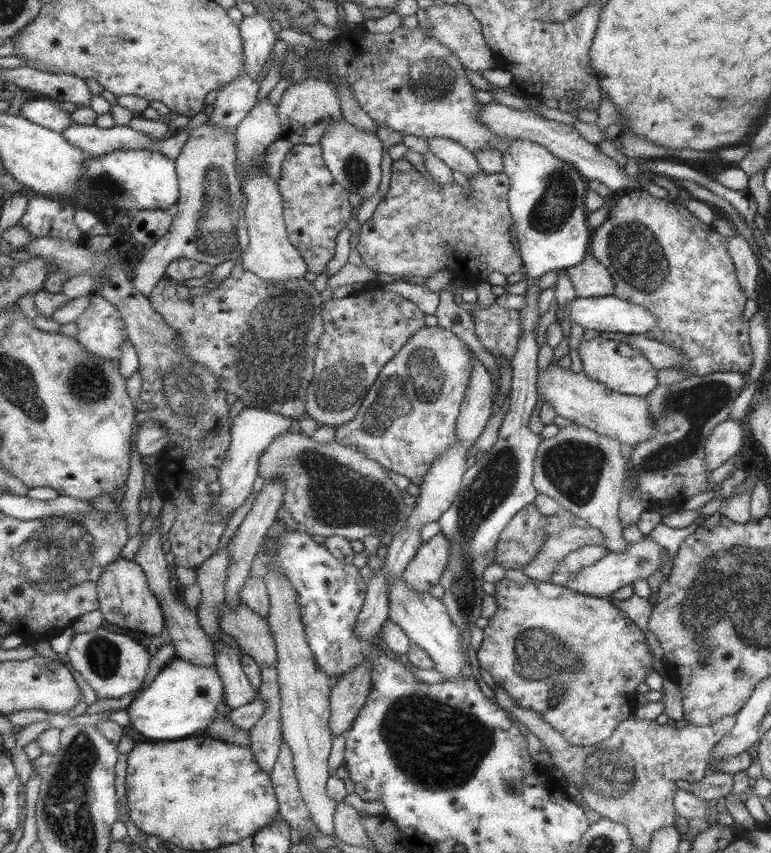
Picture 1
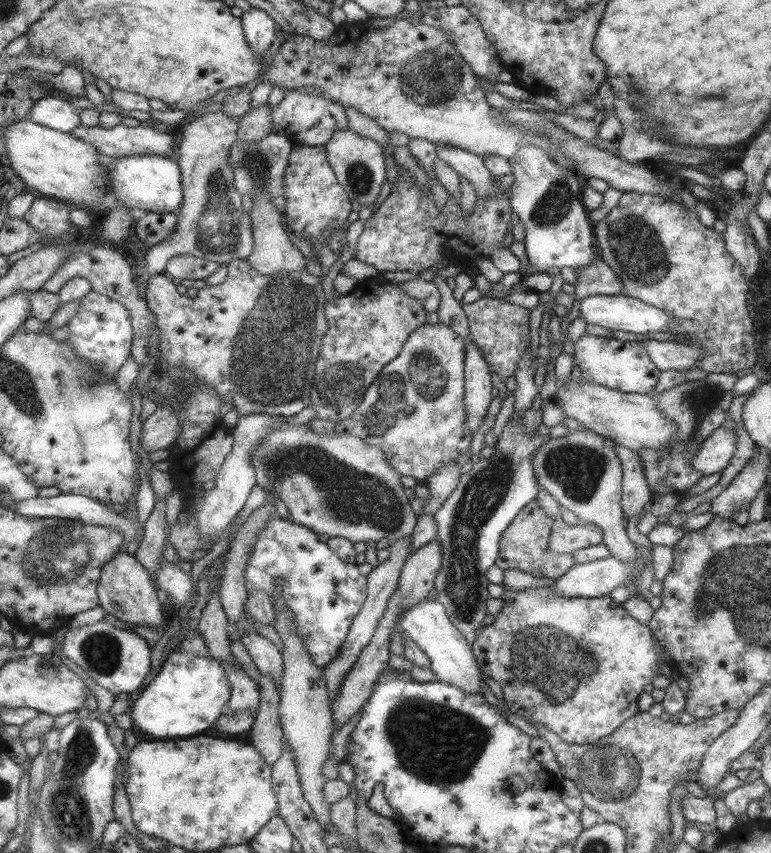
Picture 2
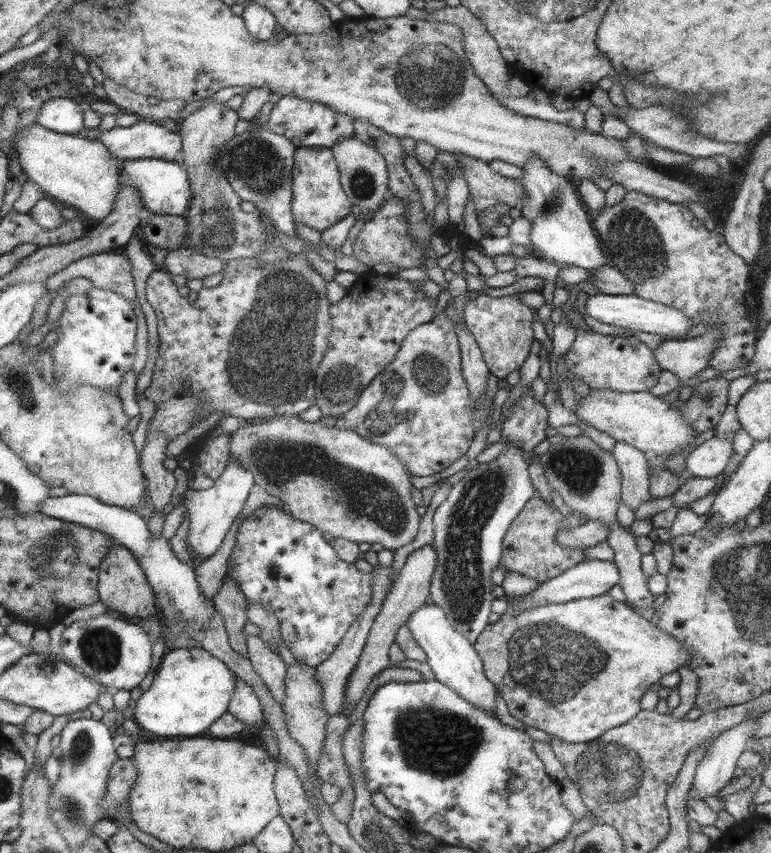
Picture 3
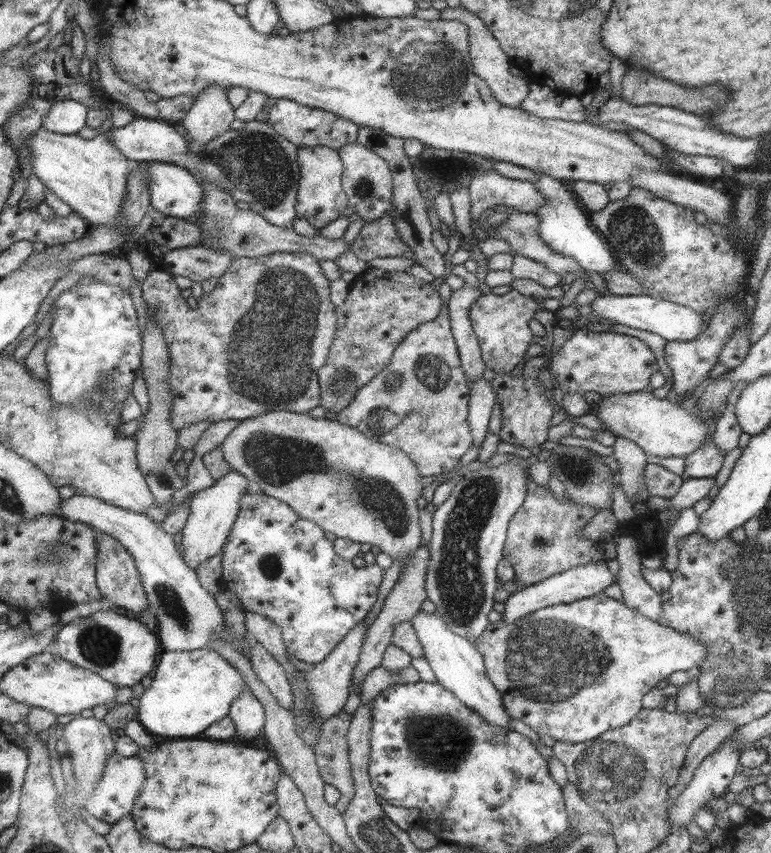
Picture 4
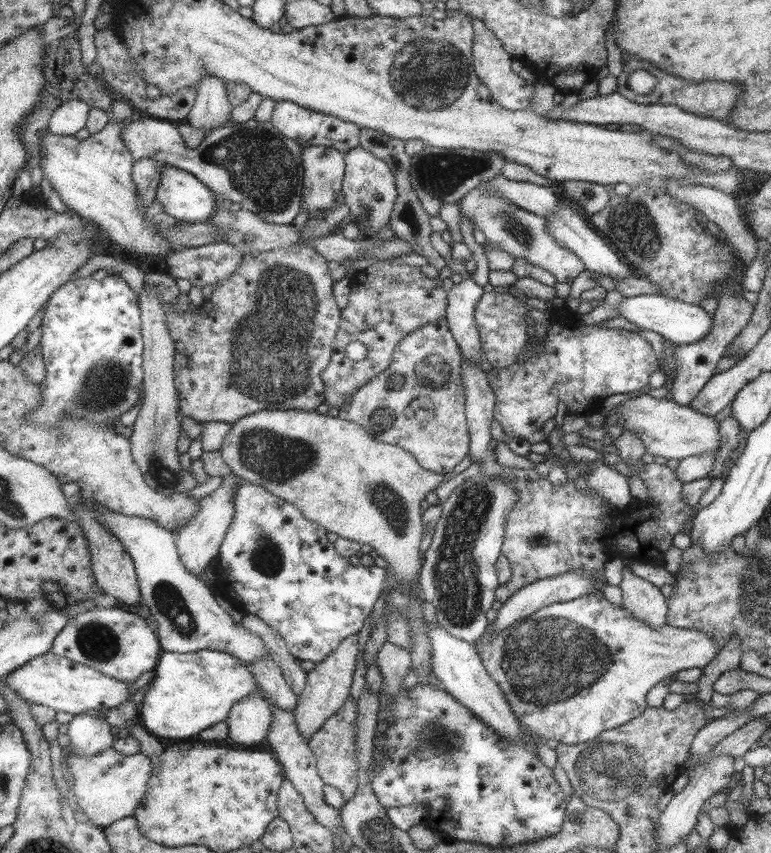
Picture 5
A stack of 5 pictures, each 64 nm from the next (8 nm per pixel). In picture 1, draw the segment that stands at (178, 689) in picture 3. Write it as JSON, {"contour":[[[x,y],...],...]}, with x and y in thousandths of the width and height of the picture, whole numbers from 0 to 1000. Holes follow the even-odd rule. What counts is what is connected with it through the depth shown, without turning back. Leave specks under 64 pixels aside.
{"contour":[[[223,769],[193,804],[167,825],[169,851],[185,865],[228,869],[261,859],[274,849],[281,828],[291,823],[289,804],[279,782],[263,782]]]}

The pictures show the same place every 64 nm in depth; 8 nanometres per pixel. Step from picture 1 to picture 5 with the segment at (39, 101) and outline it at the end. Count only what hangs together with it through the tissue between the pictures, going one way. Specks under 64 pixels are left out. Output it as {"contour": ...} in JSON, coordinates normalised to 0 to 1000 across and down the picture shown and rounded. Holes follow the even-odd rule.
{"contour":[[[89,117],[79,122],[66,141],[64,155],[77,159],[99,159],[110,151],[119,124],[104,117]]]}

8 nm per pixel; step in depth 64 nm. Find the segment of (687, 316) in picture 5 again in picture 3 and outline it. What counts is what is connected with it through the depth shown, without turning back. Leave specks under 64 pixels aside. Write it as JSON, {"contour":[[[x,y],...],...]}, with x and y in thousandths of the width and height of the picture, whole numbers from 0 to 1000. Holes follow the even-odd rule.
{"contour":[[[780,343],[764,346],[759,352],[757,363],[767,373],[772,373],[772,375],[777,375],[782,380],[852,392],[863,394],[863,396],[888,396],[888,392],[898,383],[896,376],[891,374],[891,369],[886,365],[881,365],[875,360],[863,359],[860,355],[847,354],[844,351],[829,349],[821,343],[811,347]]]}

